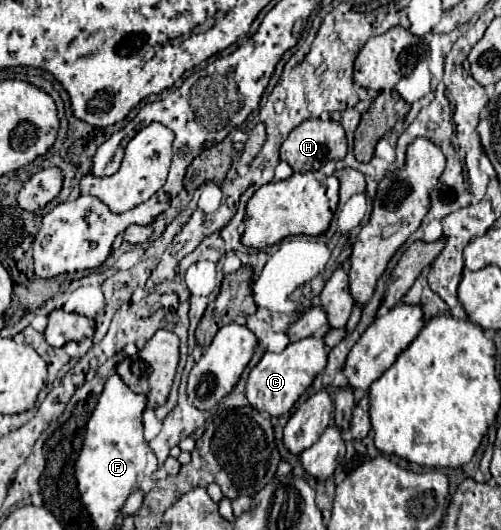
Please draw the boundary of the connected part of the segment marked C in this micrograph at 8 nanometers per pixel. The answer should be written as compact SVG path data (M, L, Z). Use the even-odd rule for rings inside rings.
M310 336L288 344L280 354L266 352L262 360L252 368L246 382L246 398L258 412L268 412L270 416L282 416L292 410L296 400L312 384L314 376L326 368L326 344L324 338Z

